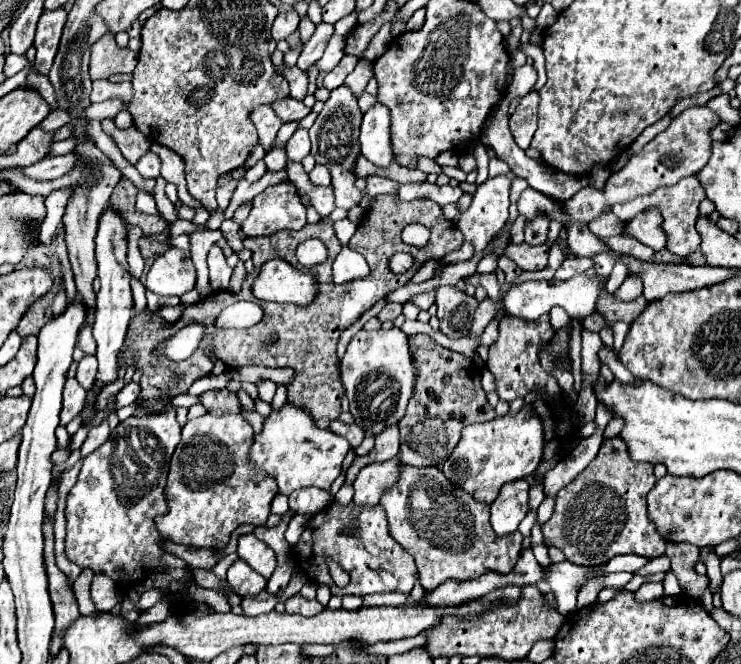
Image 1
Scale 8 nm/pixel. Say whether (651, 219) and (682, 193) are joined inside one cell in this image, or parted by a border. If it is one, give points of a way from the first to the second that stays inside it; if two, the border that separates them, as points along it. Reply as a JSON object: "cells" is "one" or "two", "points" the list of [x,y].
{"cells":"two","points":[[624,223],[627,223],[637,214],[649,208],[659,208],[663,215],[662,227],[667,233],[666,248]]}

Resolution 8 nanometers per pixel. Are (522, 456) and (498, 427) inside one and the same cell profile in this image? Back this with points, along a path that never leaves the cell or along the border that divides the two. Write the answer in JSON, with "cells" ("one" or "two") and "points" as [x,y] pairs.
{"cells":"one","points":[[525,455]]}

